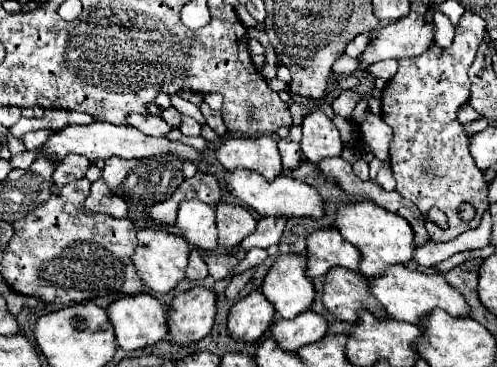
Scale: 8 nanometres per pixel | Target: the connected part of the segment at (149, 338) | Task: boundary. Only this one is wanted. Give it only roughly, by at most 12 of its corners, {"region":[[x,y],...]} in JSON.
{"region":[[147,293],[117,299],[107,315],[121,349],[169,331],[167,307]]}

